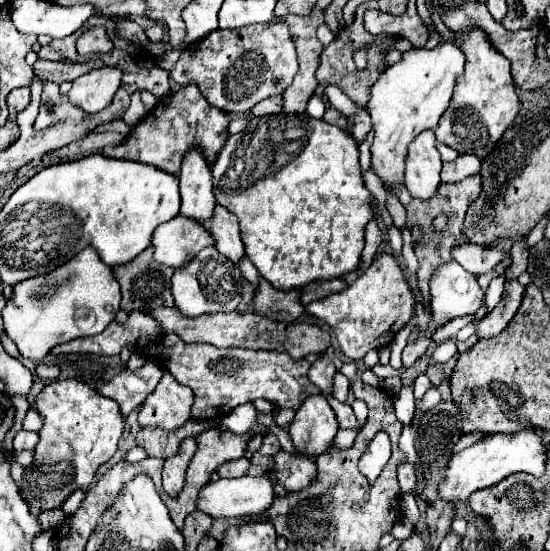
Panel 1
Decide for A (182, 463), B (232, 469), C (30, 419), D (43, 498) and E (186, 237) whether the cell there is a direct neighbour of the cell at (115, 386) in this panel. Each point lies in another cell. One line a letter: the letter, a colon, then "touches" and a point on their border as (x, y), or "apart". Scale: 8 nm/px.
A: apart
B: apart
C: apart
D: touches (111, 399)
E: apart

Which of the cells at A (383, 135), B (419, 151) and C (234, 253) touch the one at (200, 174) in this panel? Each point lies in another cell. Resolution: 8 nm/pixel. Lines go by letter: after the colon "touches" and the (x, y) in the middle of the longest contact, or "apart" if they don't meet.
A: apart
B: apart
C: touches (212, 213)

